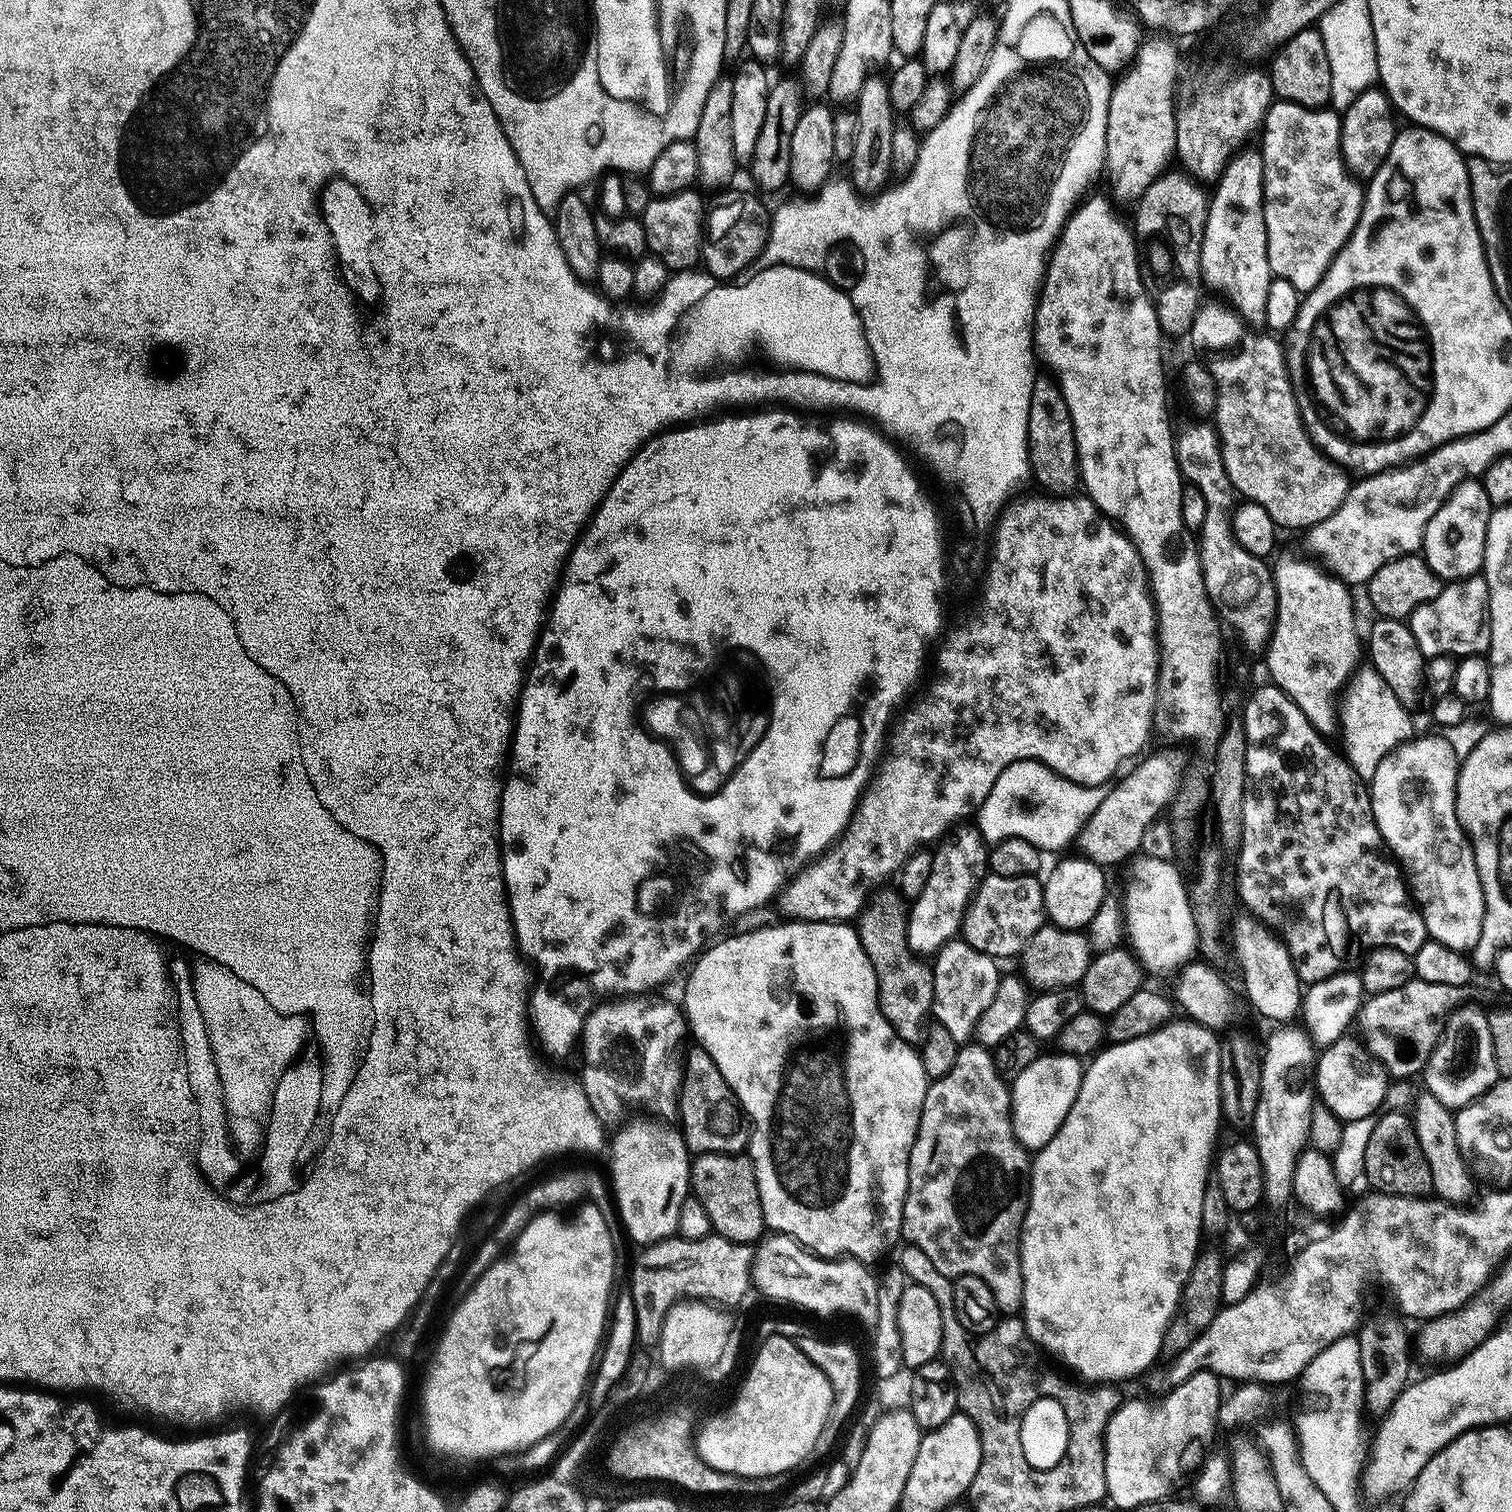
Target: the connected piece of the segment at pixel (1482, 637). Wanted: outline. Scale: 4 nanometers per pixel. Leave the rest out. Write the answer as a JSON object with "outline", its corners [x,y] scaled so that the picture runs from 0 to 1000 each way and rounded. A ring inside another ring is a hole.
{"outline":[[[977,380],[968,384],[958,385],[946,398],[938,401],[930,412],[934,416],[939,431],[942,435],[957,434],[969,435],[981,435],[985,427],[984,411],[984,388],[981,380]]]}

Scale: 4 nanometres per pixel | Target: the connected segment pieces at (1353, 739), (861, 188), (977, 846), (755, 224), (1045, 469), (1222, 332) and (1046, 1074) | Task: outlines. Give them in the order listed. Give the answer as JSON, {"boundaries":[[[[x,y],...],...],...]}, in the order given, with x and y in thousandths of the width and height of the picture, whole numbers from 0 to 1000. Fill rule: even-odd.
{"boundaries":[[[[907,442],[901,442],[902,460],[890,460],[886,470],[890,472],[890,479],[886,481],[889,487],[890,501],[901,516],[906,517],[913,504],[924,493],[935,489],[934,476],[931,468],[927,465],[919,454]]],[[[577,49],[570,54],[570,60],[565,67],[566,75],[566,91],[565,91],[565,102],[562,106],[563,114],[562,118],[569,128],[579,128],[588,121],[587,116],[590,114],[590,99],[591,83],[594,81],[593,75],[590,71],[588,54],[582,51],[582,49]]],[[[634,547],[626,554],[617,564],[616,578],[608,593],[603,597],[601,605],[600,624],[604,632],[618,632],[625,624],[632,621],[637,614],[638,605],[645,589],[653,577],[653,561],[647,548]]],[[[493,128],[468,141],[464,159],[464,173],[474,185],[486,185],[503,169],[508,159],[510,141],[500,130]]],[[[687,248],[682,259],[681,276],[679,278],[680,303],[683,313],[688,315],[688,320],[693,324],[697,323],[704,327],[713,323],[714,304],[712,303],[712,290],[710,290],[710,278],[704,267],[701,256],[695,249]]],[[[794,200],[788,214],[787,226],[789,231],[794,233],[793,237],[800,245],[806,255],[803,282],[807,289],[813,319],[821,329],[823,327],[823,331],[835,335],[835,337],[837,337],[837,340],[840,340],[840,343],[847,350],[868,349],[872,345],[880,343],[889,333],[893,325],[892,313],[876,301],[862,284],[857,265],[857,257],[847,226],[846,228],[843,222],[829,218],[814,202],[806,200]]],[[[703,696],[690,696],[668,717],[669,744],[671,752],[681,762],[686,762],[700,749],[715,720],[716,703]]]]}

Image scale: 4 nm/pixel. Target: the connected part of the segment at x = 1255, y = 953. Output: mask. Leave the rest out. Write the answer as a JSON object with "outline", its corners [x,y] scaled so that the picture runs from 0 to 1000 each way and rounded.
{"outline":[[[822,604],[813,611],[813,624],[816,628],[816,635],[823,642],[823,656],[825,661],[841,676],[854,676],[860,669],[861,649],[857,644],[852,626],[837,609]]]}

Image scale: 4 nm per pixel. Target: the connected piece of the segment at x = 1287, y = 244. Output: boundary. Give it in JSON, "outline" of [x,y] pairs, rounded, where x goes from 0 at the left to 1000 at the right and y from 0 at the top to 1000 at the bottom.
{"outline":[[[845,65],[839,70],[839,74],[836,76],[835,89],[833,91],[833,93],[832,100],[836,108],[836,144],[837,144],[840,179],[843,185],[853,187],[853,189],[856,189],[861,194],[866,194],[873,188],[876,183],[879,180],[882,172],[886,169],[889,164],[889,161],[894,157],[894,153],[898,149],[899,142],[901,142],[901,136],[902,136],[903,125],[901,124],[900,120],[895,116],[891,110],[889,109],[889,103],[886,99],[886,77],[878,71],[862,71],[858,69],[854,69],[853,66]]]}

